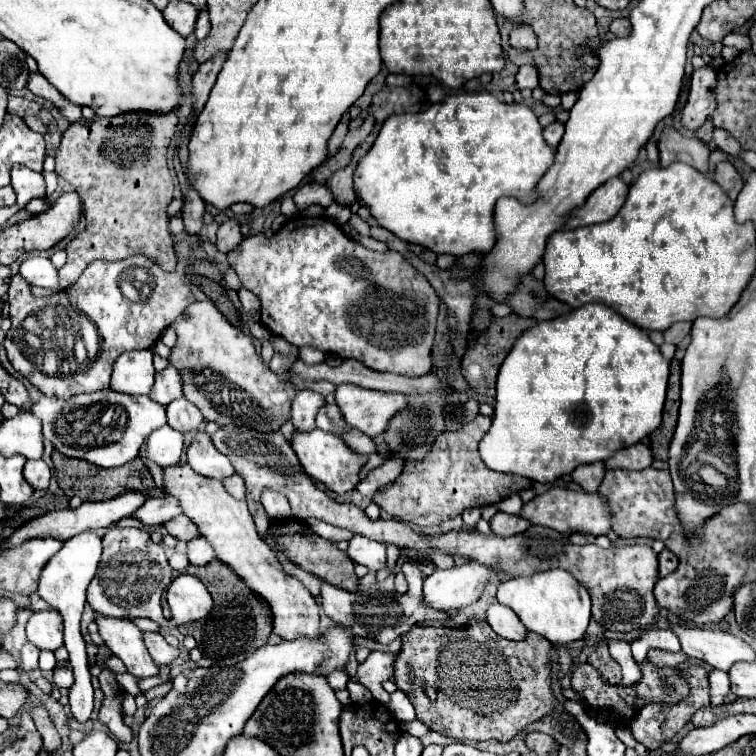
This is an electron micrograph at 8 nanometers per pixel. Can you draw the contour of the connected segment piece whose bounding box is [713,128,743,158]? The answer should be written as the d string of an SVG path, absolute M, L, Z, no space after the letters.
M717 128L717 130L713 132L713 138L715 138L717 148L721 148L725 154L735 156L735 158L739 158L739 156L741 156L743 148L739 146L739 142L737 142L729 132L725 132L725 130L719 130L719 128Z

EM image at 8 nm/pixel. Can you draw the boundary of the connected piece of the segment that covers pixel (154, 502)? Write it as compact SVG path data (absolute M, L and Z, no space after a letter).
M167 494L165 498L147 498L131 518L149 526L149 524L165 524L177 514L181 514L181 506L173 496Z

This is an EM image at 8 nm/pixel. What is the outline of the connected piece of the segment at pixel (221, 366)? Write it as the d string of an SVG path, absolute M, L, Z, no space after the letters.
M211 300L193 302L171 326L177 332L177 344L171 348L169 364L181 374L185 398L201 410L207 422L215 422L219 428L233 424L257 432L281 430L291 418L293 384L283 382L263 362L241 328L231 326Z

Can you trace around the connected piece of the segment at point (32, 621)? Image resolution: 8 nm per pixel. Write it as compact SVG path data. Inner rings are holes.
M57 610L33 612L27 622L27 640L41 650L57 650L63 646L63 618Z

